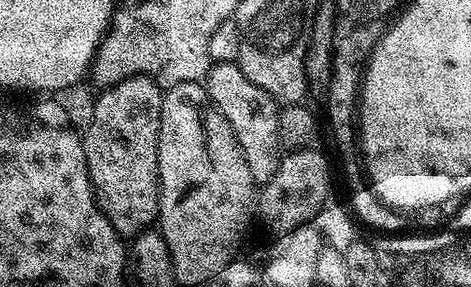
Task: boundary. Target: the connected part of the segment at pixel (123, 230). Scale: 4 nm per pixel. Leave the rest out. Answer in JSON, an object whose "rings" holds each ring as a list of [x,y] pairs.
{"rings":[[[131,76],[122,82],[118,82],[113,88],[103,89],[99,95],[96,105],[92,108],[92,121],[89,122],[88,129],[83,129],[82,132],[84,153],[88,159],[88,177],[92,183],[92,192],[96,195],[96,205],[110,222],[112,229],[121,238],[135,238],[141,232],[151,229],[157,223],[160,214],[160,171],[158,170],[158,138],[156,135],[160,132],[160,111],[164,101],[162,88],[161,85],[157,84],[155,80],[151,80],[148,76]]]}

